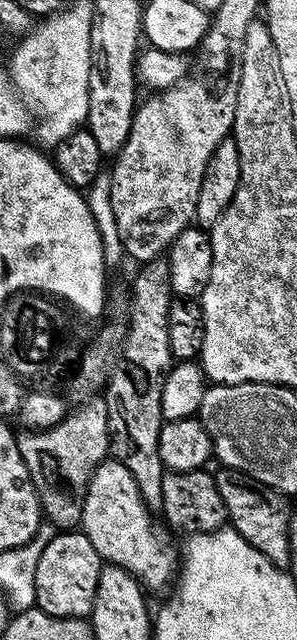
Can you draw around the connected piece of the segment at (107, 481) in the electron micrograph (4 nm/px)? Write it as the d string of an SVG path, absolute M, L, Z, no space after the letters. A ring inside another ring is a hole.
M114 459L104 461L93 475L91 485L87 489L81 531L89 539L89 543L97 547L97 555L101 555L107 565L116 565L129 570L133 576L139 578L144 590L147 591L165 588L170 583L171 576L173 581L181 561L177 549L171 546L172 534L162 524L159 526L151 517L154 517L152 510L147 508L145 499L137 487L137 481L133 479L133 475L129 475L129 467Z

